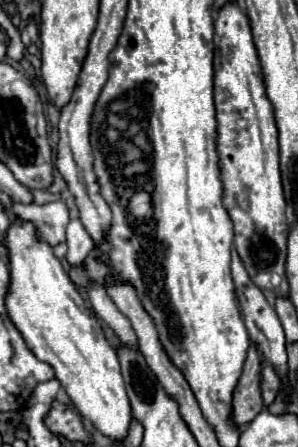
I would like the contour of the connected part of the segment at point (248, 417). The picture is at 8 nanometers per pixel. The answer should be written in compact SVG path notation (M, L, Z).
M250 346L248 358L244 364L242 378L232 396L232 422L236 426L244 426L256 418L256 414L264 408L260 396L260 354L256 346Z

